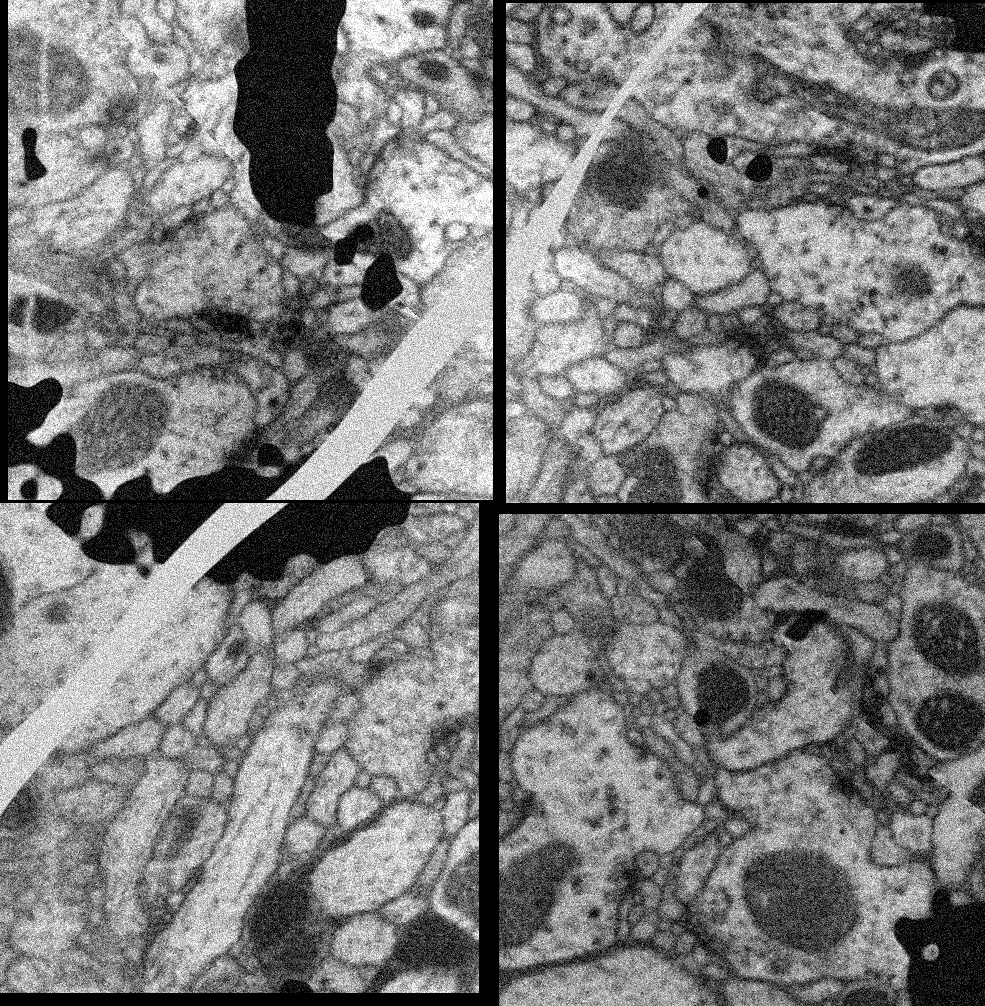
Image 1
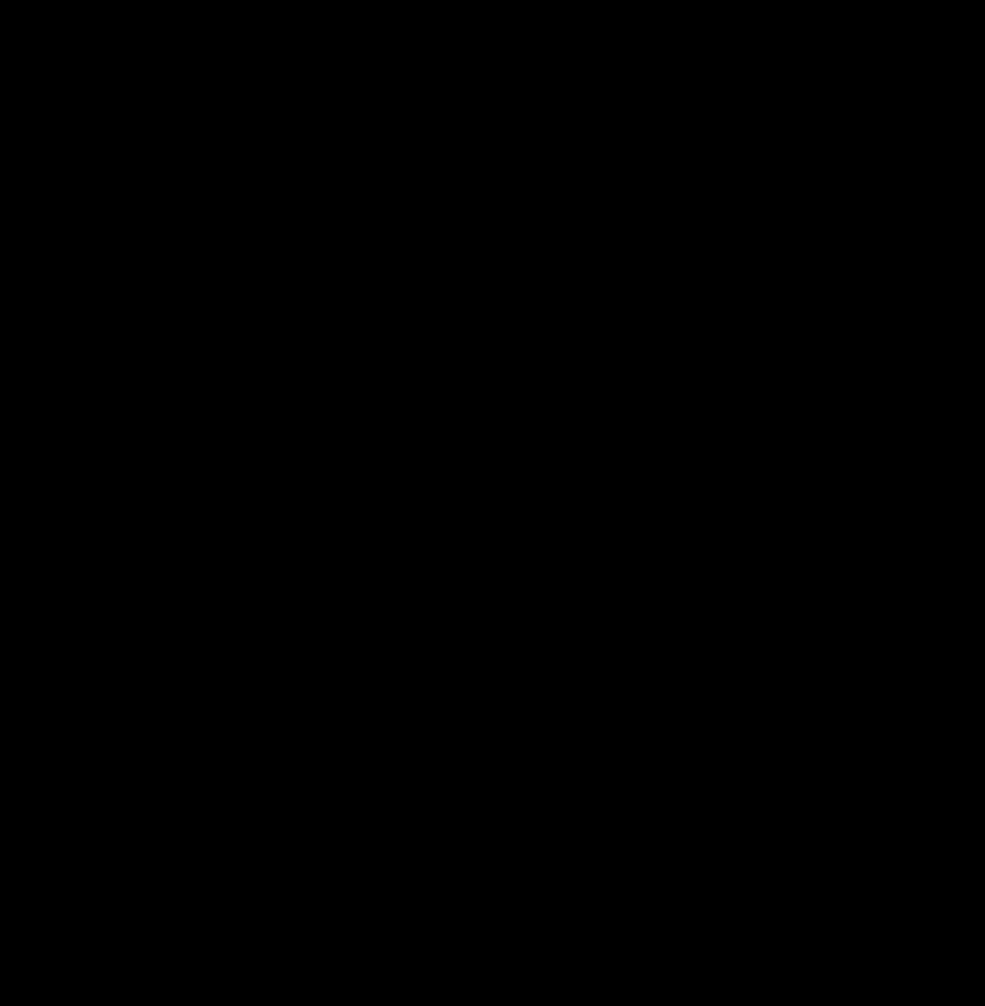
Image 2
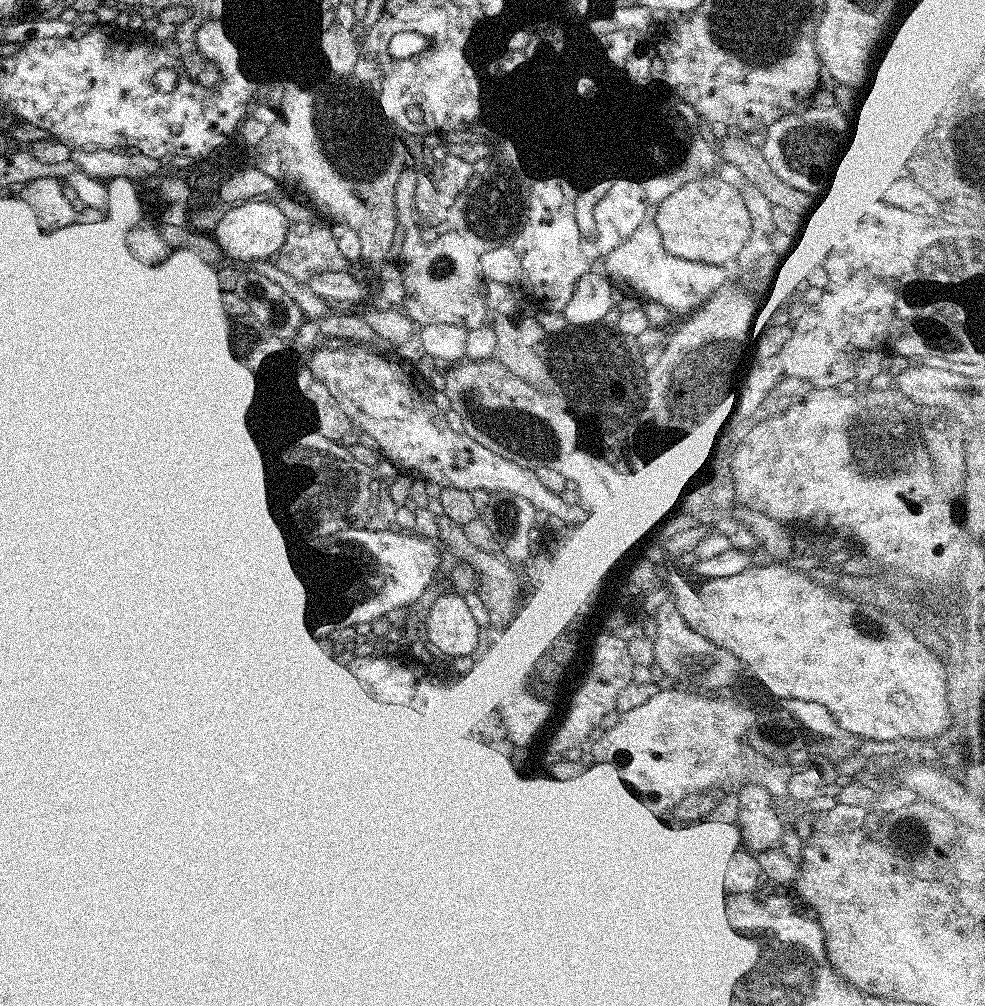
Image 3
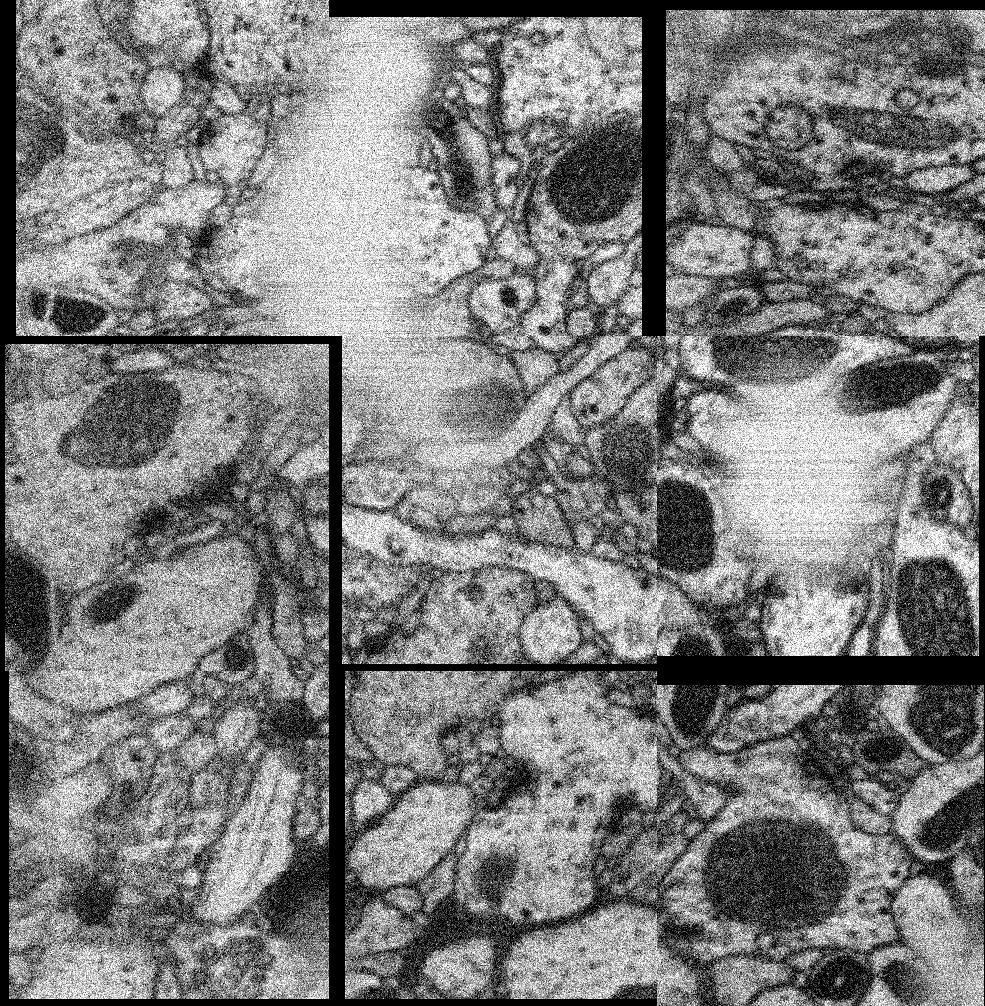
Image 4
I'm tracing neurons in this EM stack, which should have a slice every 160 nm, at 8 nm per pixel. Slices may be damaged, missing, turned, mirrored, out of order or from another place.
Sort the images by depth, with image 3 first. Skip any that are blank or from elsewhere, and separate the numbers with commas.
3, 4, 1

